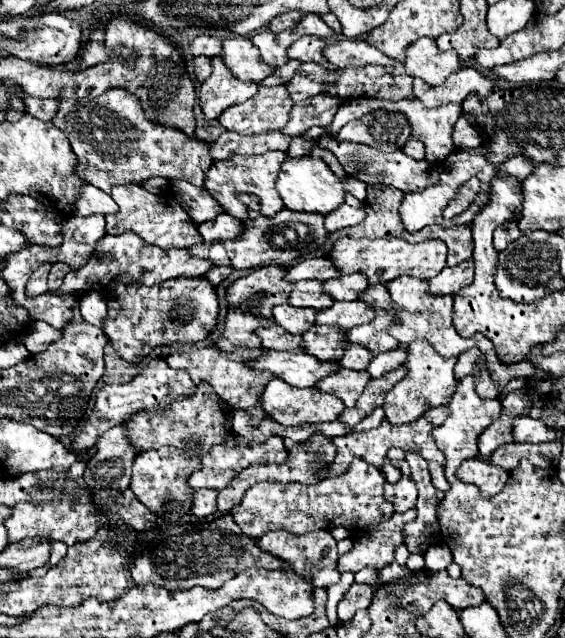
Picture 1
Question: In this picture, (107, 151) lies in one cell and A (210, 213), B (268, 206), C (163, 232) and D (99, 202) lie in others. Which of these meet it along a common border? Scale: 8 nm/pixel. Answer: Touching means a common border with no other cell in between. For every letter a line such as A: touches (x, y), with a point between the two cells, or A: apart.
A: touches (187, 181)
B: touches (205, 173)
C: touches (124, 184)
D: touches (98, 188)

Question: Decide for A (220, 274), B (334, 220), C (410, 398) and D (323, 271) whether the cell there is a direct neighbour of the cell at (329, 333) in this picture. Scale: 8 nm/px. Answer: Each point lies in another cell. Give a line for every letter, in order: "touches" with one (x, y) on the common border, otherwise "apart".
A: apart
B: apart
C: apart
D: apart

